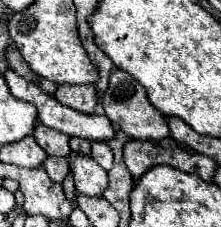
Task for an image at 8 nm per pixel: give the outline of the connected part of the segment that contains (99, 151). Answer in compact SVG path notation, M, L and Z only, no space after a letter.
M92 143L92 159L106 171L112 169L112 151L106 143Z

